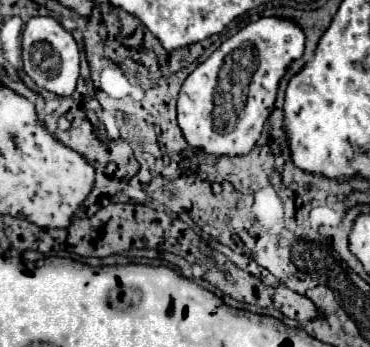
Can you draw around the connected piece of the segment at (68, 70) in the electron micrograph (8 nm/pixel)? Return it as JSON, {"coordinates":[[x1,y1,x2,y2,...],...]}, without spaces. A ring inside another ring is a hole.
{"coordinates":[[35,16,23,30,23,70,41,88,57,94,71,96,79,78,79,48,73,36,51,16]]}

